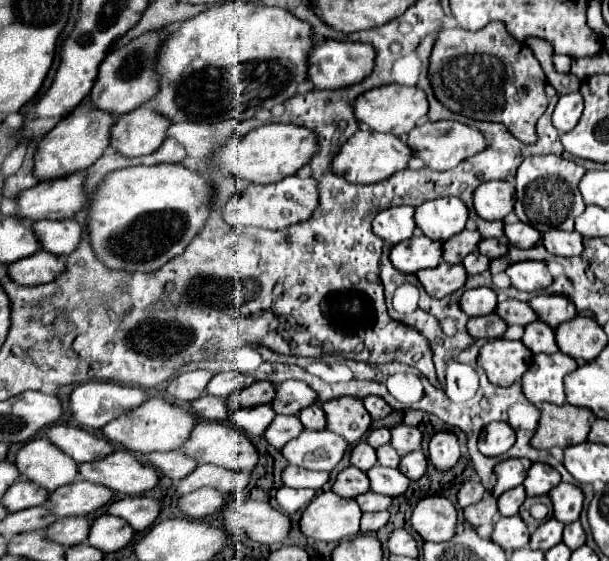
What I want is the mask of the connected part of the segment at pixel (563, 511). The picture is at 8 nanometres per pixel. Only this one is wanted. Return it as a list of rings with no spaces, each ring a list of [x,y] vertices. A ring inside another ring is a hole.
[[[561,482],[557,488],[553,488],[549,492],[549,496],[551,496],[551,502],[553,502],[553,516],[559,522],[571,524],[579,518],[579,514],[583,510],[583,500],[585,500],[579,486]]]

